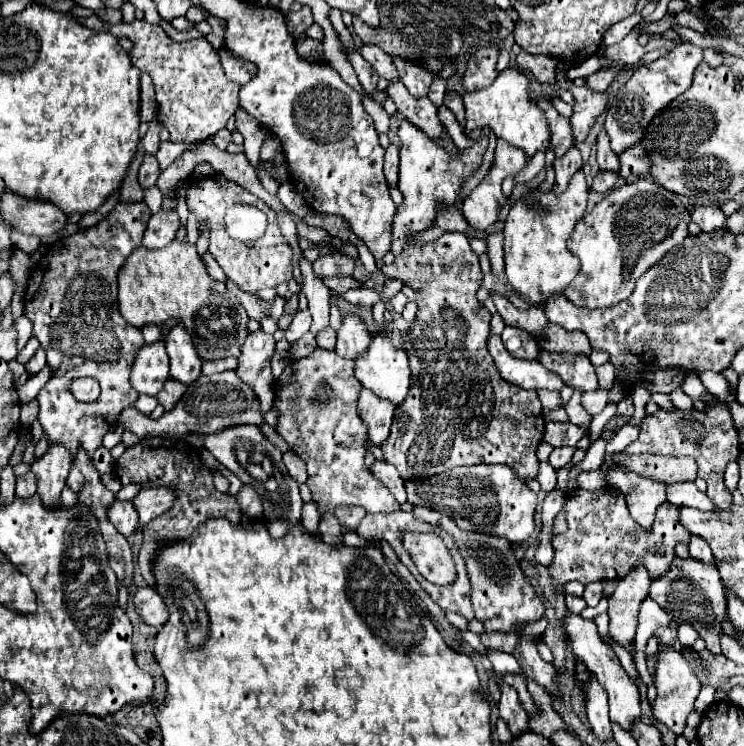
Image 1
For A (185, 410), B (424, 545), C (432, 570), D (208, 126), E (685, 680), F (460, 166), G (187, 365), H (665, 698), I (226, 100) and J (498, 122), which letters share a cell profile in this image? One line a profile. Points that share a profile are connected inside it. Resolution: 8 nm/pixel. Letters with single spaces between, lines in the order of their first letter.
A
B C
D I
E H
F
G
J

